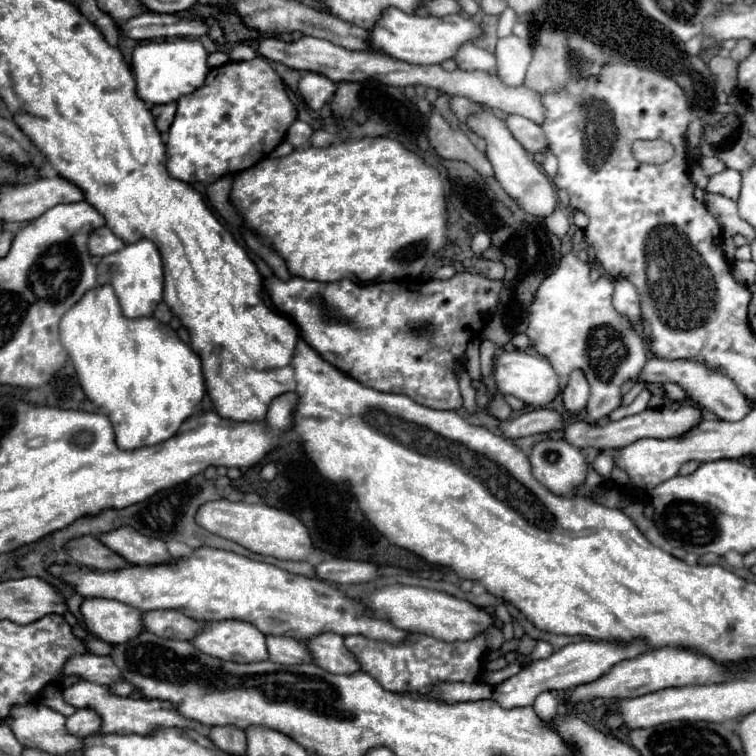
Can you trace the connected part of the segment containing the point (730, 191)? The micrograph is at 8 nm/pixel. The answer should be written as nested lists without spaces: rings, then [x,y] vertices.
[[[725,169],[721,173],[711,175],[709,183],[707,183],[709,193],[719,193],[719,195],[725,195],[733,201],[737,199],[739,189],[741,189],[741,173],[733,171],[733,169]]]

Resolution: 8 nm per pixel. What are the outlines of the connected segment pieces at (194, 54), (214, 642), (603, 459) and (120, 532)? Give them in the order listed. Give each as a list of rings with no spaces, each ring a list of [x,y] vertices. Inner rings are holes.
[[[193,39],[139,43],[133,49],[131,65],[135,75],[135,93],[147,105],[163,105],[177,101],[185,93],[193,93],[193,89],[199,89],[205,83],[205,77],[209,73],[207,51],[199,41]]]
[[[229,619],[229,621],[217,621],[217,623],[203,623],[203,629],[191,639],[191,643],[205,655],[225,659],[225,661],[265,661],[265,635],[245,621]]]
[[[603,451],[603,453],[593,461],[593,469],[595,469],[601,477],[605,477],[605,479],[609,479],[613,467],[615,467],[615,465],[613,465],[613,455],[611,455],[611,451]]]
[[[119,527],[101,533],[97,539],[133,565],[155,565],[173,561],[163,541],[157,541],[155,537],[145,537],[131,527]]]

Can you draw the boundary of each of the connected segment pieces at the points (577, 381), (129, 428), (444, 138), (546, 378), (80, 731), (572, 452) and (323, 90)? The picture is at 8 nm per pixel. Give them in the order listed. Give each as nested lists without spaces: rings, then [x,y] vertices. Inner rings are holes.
[[[573,373],[573,377],[569,379],[569,385],[563,393],[563,405],[571,415],[579,415],[581,411],[585,411],[589,399],[589,383],[585,381],[583,373]]]
[[[99,285],[89,289],[59,321],[59,335],[69,359],[77,371],[79,383],[85,395],[113,421],[117,445],[121,449],[139,449],[141,445],[157,445],[177,433],[181,421],[199,409],[205,395],[205,379],[201,373],[201,361],[193,349],[183,343],[177,333],[157,321],[155,317],[129,319],[123,315],[117,295],[111,285]]]
[[[431,109],[429,113],[429,133],[427,133],[429,145],[443,157],[443,159],[453,159],[453,161],[465,161],[477,173],[485,173],[485,177],[493,175],[493,167],[489,165],[489,159],[479,153],[469,137],[457,127],[453,129],[439,111]]]
[[[519,349],[515,351],[503,351],[495,357],[495,383],[499,393],[503,395],[515,395],[521,401],[525,401],[529,407],[545,407],[557,397],[557,373],[553,367],[539,355],[523,353]]]
[[[77,709],[71,717],[67,717],[67,729],[75,737],[87,737],[89,733],[97,733],[101,727],[101,717],[93,709]]]
[[[547,439],[529,455],[533,477],[551,493],[567,495],[585,483],[589,465],[583,453],[563,439]]]
[[[311,71],[301,73],[299,93],[303,95],[305,103],[307,103],[311,109],[317,111],[317,109],[321,109],[327,101],[331,101],[333,89],[335,89],[335,83],[329,81],[325,75],[311,73]]]

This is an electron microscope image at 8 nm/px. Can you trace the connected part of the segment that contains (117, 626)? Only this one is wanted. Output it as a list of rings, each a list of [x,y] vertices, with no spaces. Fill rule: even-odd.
[[[87,597],[81,603],[81,615],[87,631],[107,643],[129,641],[145,629],[141,621],[143,613],[121,601]]]

